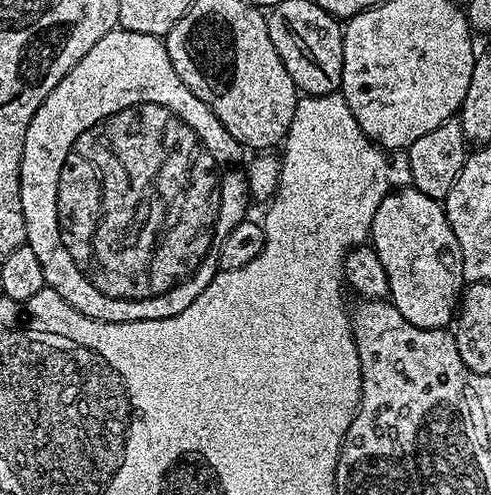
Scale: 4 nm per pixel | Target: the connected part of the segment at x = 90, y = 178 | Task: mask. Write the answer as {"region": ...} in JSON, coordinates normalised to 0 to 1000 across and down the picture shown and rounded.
{"region":[[[236,61],[214,69],[141,149],[84,206],[75,230],[67,230],[67,246],[59,246],[59,263],[51,263],[51,303],[43,311],[43,424],[51,432],[51,465],[55,495],[75,513],[84,527],[84,545],[92,545],[92,570],[141,618],[149,618],[165,634],[191,646],[214,651],[271,651],[273,646],[326,646],[352,634],[369,634],[385,610],[399,606],[426,578],[426,570],[448,547],[446,507],[450,489],[466,481],[466,465],[483,457],[505,434],[507,382],[497,325],[487,325],[491,293],[479,285],[450,255],[450,246],[369,166],[360,141],[352,141],[352,125],[344,125],[338,87],[326,75],[303,69],[279,69]]]}

